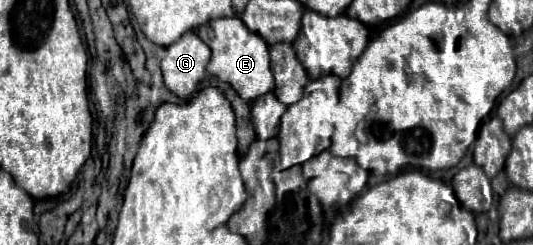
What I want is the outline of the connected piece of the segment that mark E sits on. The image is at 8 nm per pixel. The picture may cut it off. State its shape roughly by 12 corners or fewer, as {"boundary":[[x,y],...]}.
{"boundary":[[239,17],[209,21],[207,71],[253,101],[273,89],[269,47]]}

